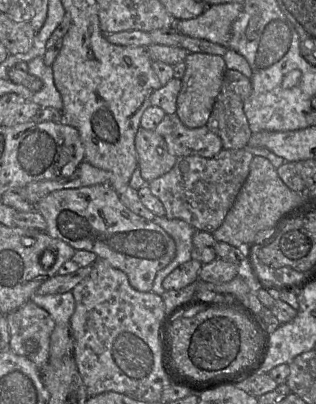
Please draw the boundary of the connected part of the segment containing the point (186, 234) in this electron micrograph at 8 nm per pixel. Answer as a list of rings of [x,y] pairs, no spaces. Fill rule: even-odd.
[[[155,216],[153,222],[164,229],[173,238],[176,245],[173,260],[157,272],[153,281],[152,291],[161,296],[165,292],[162,286],[165,277],[177,266],[192,259],[192,237],[197,230],[183,220],[168,219],[165,216]]]

